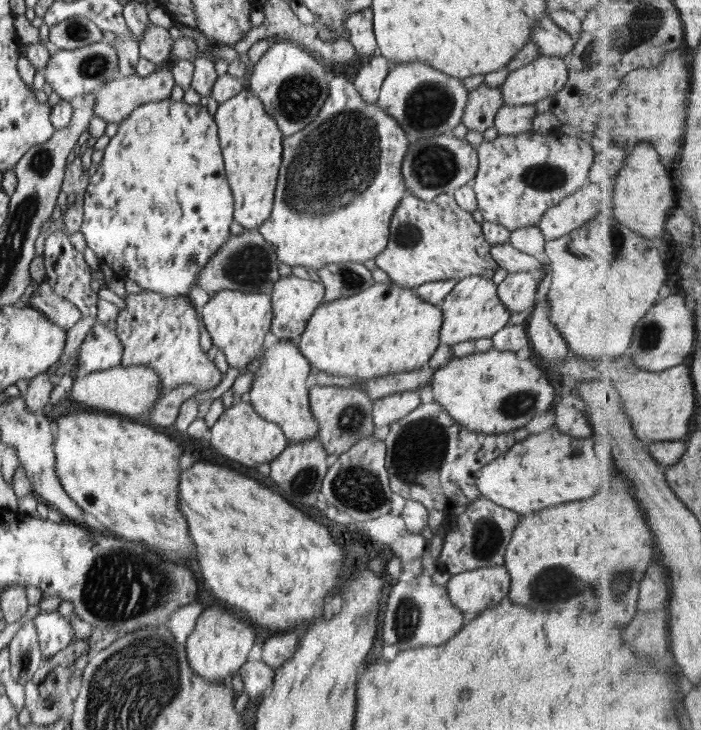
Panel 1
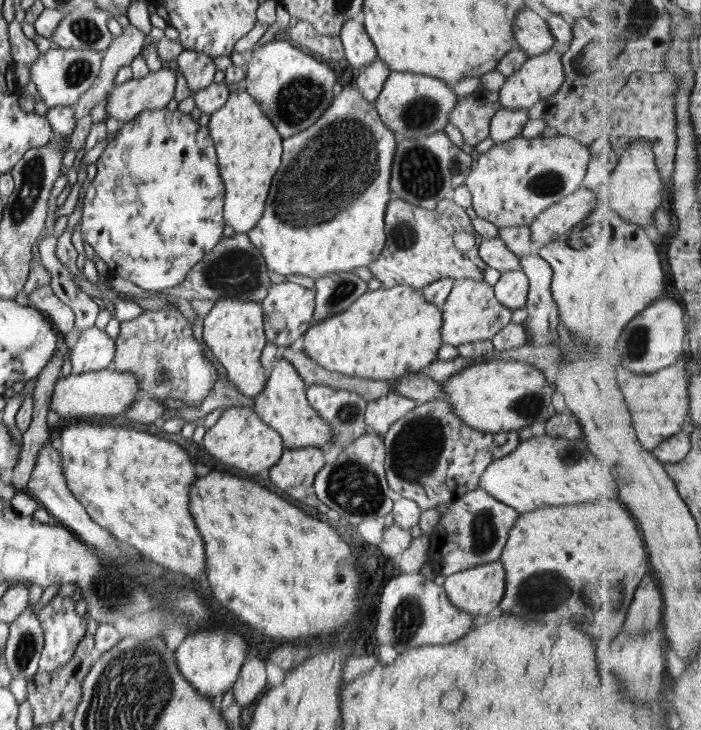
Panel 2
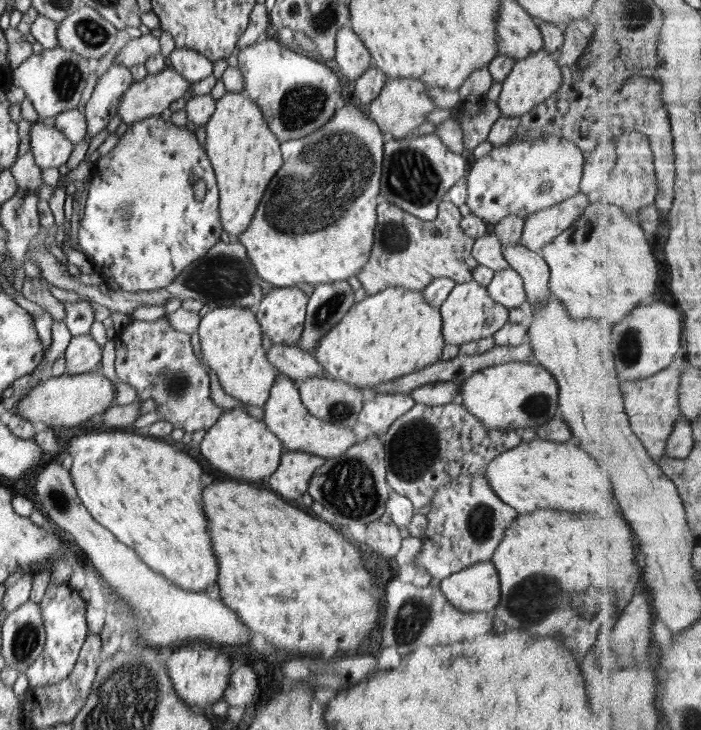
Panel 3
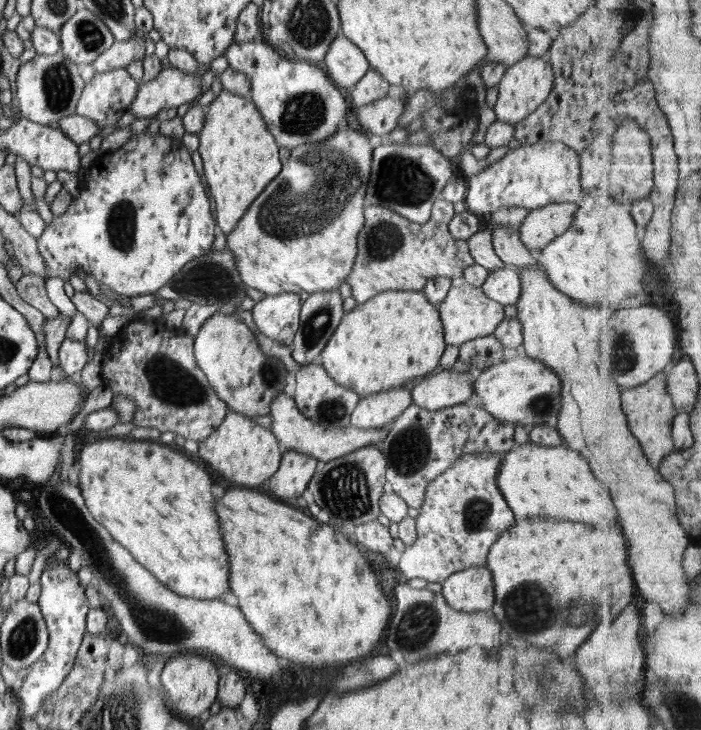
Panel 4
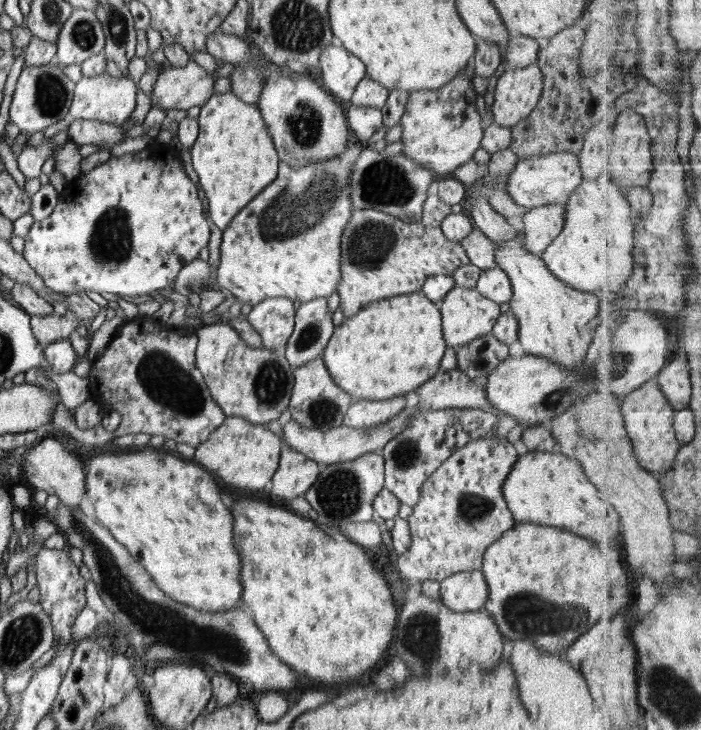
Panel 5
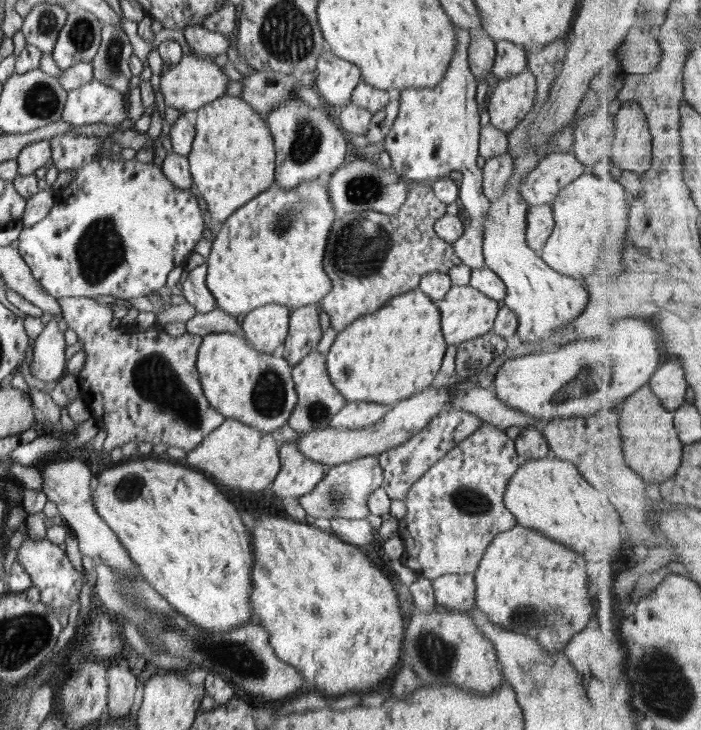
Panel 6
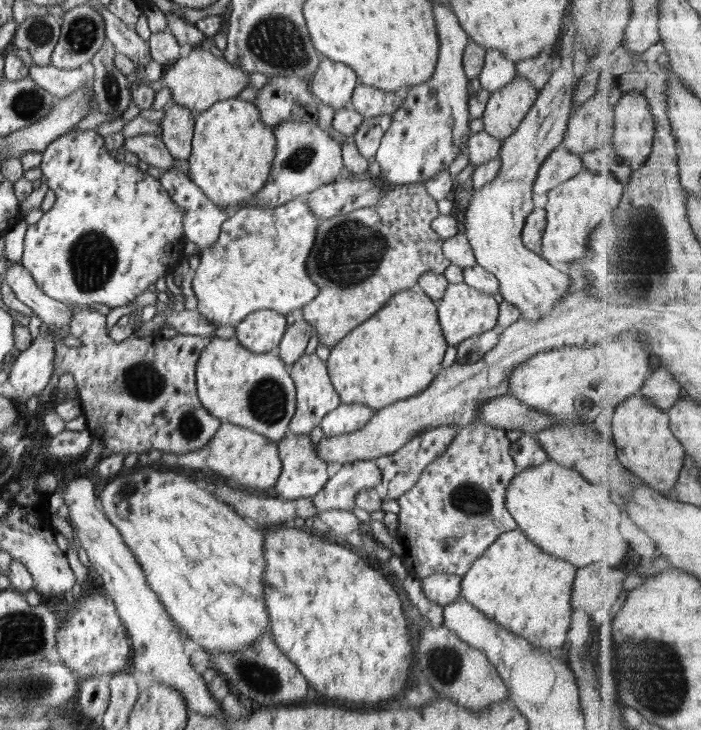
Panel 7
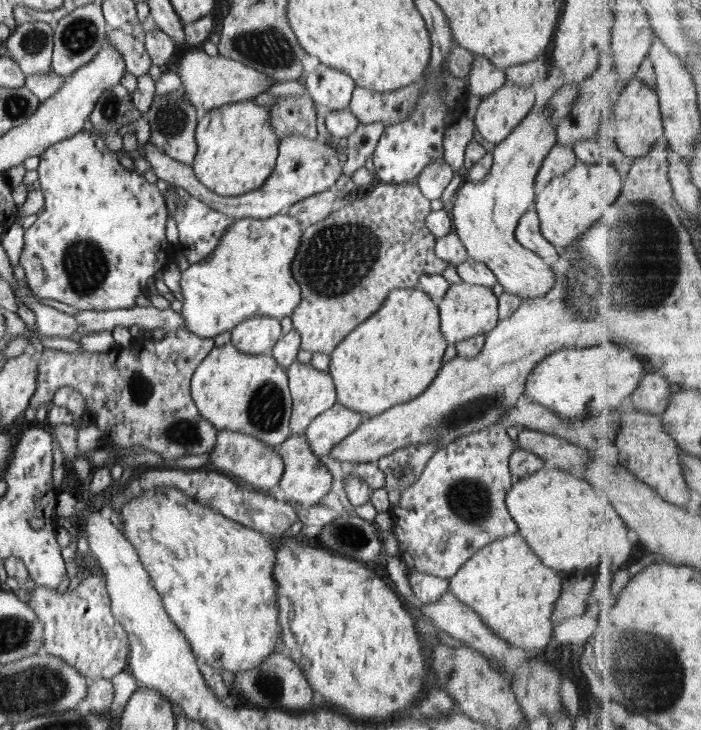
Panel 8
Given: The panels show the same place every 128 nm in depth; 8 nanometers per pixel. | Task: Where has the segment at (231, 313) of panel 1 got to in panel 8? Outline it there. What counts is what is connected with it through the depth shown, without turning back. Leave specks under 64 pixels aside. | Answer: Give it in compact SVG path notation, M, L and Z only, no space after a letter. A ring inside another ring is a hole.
M231 342L214 347L206 358L195 368L191 378L191 397L199 408L199 413L219 430L231 430L258 438L268 445L280 446L291 434L289 421L293 400L285 368L278 361L262 353L261 355L240 352Z

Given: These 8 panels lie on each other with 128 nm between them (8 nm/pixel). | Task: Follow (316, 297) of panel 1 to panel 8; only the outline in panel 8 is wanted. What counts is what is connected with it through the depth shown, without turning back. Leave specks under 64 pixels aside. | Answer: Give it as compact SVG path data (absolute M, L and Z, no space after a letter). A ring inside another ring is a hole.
M260 315L242 321L231 332L231 343L240 352L254 355L266 352L282 337L280 321Z

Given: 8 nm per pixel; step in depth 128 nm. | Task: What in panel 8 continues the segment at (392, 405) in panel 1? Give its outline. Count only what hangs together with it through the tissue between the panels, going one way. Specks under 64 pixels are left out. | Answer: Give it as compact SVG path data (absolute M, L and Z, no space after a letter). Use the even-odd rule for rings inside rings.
M337 402L314 418L303 436L307 438L309 447L317 457L328 455L333 446L358 429L362 421L364 417L360 413Z

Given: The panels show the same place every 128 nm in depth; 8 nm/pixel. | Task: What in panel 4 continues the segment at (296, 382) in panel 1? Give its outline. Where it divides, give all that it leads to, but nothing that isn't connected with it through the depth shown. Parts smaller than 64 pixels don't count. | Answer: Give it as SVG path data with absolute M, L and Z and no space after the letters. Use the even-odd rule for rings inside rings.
M285 391L277 394L270 403L269 415L272 418L272 434L278 439L282 450L296 451L307 454L318 461L328 462L347 454L364 448L365 446L376 445L388 434L389 426L382 429L360 429L354 425L347 425L336 430L328 430L316 425L306 418L296 406L295 400Z

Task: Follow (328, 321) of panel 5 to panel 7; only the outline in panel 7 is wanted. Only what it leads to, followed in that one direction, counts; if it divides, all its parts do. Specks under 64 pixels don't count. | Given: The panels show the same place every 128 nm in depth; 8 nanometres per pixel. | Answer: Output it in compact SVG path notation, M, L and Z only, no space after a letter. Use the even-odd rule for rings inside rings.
M297 315L295 322L285 330L279 344L279 357L286 366L293 365L304 355L304 350L308 346L308 340L310 340L312 333L311 324Z

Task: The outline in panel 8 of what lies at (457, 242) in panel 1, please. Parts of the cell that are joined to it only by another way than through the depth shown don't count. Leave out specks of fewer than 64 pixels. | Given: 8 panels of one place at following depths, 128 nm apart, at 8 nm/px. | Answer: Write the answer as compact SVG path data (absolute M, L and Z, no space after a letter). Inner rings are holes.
M375 181L362 194L353 197L352 201L348 204L343 203L343 208L330 213L328 219L324 219L321 222L304 229L301 236L301 246L299 247L299 252L295 254L290 273L292 274L292 278L294 278L294 282L298 282L301 293L301 301L291 314L291 318L293 328L299 332L302 350L308 350L312 354L314 352L332 354L332 351L338 346L338 343L343 338L346 338L347 334L350 334L359 324L362 324L367 318L370 318L370 315L374 314L376 310L382 306L382 303L391 291L402 288L419 288L419 281L422 275L441 274L443 270L446 270L446 268L452 265L449 262L446 262L446 260L436 256L435 242L437 238L430 232L430 229L425 224L426 217L433 212L430 204L431 200L427 199L422 194L422 191L420 191L416 182L393 184Z

